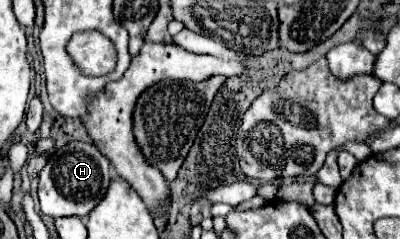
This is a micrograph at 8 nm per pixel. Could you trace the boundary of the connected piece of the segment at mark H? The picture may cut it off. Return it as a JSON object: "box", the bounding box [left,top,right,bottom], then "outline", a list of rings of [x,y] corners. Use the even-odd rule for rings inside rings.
{"box":[38,140,110,218],"outline":[[[70,140],[62,148],[58,148],[54,154],[50,154],[46,166],[40,172],[38,182],[38,196],[40,196],[40,210],[42,214],[50,218],[62,218],[62,216],[88,216],[98,202],[106,196],[106,190],[110,186],[110,160],[90,142]]]}

